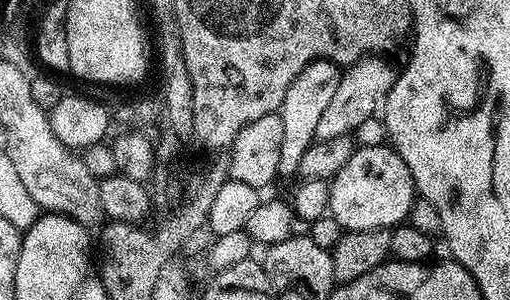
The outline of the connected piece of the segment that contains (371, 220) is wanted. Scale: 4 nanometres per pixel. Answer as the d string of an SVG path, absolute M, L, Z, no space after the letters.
M358 146L347 163L331 179L329 184L329 214L335 217L335 221L339 221L339 225L345 231L392 229L408 220L414 198L415 188L411 169L407 169L403 157L399 157L392 146Z

